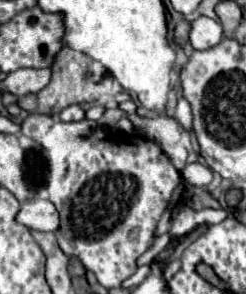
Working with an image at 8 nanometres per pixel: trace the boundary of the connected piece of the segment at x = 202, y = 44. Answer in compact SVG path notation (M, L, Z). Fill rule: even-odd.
M196 17L190 29L190 43L194 49L210 49L222 39L222 25L210 17Z

